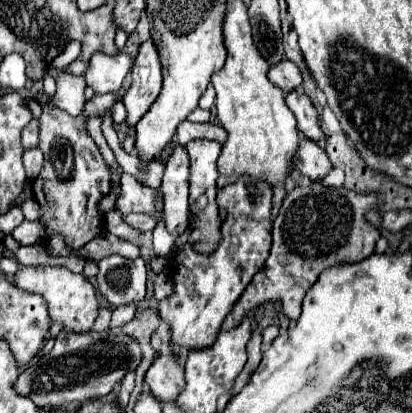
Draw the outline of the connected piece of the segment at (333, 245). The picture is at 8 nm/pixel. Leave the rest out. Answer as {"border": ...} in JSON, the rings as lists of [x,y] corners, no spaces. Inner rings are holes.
{"border":[[[322,180],[310,182],[308,186],[294,186],[282,200],[280,212],[272,228],[272,250],[264,268],[254,274],[248,288],[234,304],[234,324],[240,324],[250,308],[264,302],[282,302],[282,312],[298,320],[302,298],[314,286],[320,272],[340,264],[356,264],[370,254],[380,238],[380,232],[366,222],[364,214],[376,210],[376,196],[364,196],[348,188],[328,188]]]}

